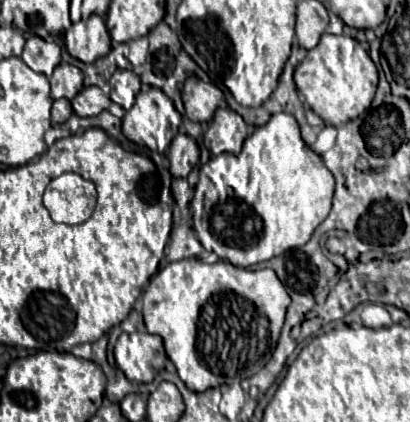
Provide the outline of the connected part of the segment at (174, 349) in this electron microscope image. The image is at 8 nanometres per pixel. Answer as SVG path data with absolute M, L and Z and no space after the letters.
M198 259L168 263L142 293L142 315L148 333L162 337L168 359L194 393L232 383L242 373L242 359L244 379L266 367L278 345L288 305L290 295L272 269L250 271L226 261L214 265Z

